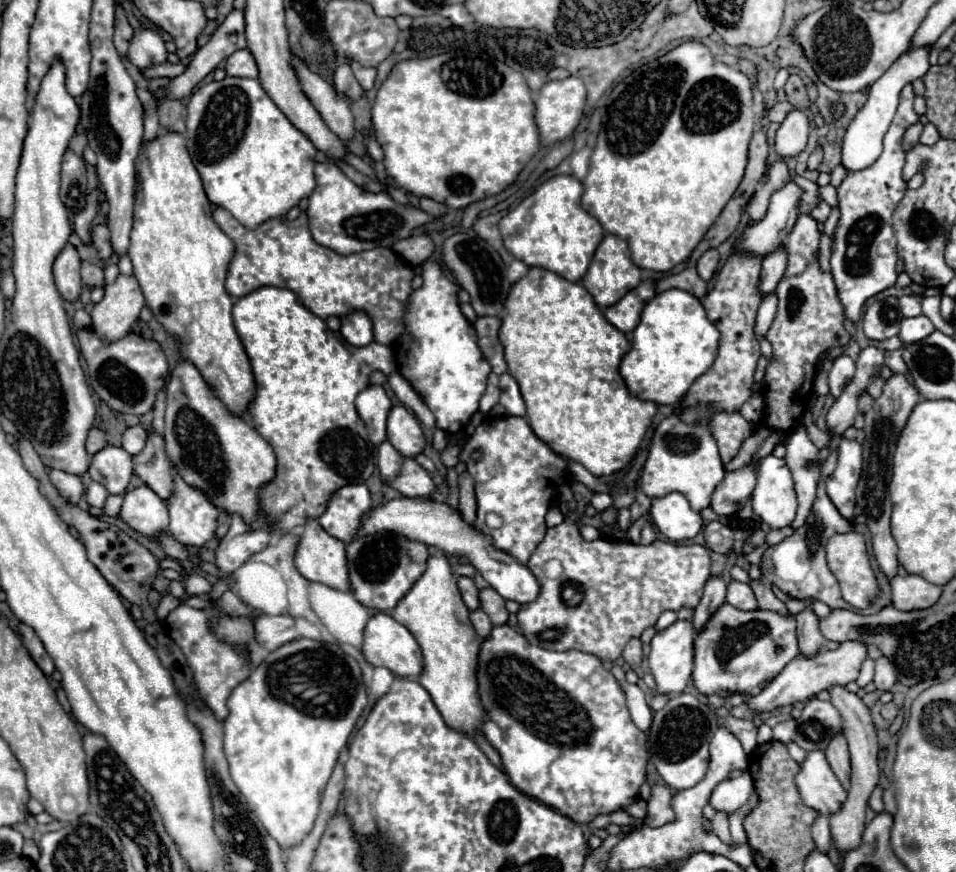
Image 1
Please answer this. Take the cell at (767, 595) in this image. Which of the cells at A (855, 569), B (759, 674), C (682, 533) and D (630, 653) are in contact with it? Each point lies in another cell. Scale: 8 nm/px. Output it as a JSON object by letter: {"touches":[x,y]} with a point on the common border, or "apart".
{"A":"apart","B":{"touches":[775,611]},"C":"apart","D":"apart"}

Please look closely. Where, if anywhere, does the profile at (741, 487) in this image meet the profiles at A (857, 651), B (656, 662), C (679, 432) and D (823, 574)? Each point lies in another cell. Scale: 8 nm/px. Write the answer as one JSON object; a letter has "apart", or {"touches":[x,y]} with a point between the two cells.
{"A":"apart","B":"apart","C":{"touches":[716,487]},"D":"apart"}

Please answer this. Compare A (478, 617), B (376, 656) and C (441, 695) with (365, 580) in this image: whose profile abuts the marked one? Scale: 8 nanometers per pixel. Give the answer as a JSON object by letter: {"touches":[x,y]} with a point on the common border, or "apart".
{"A":"apart","B":{"touches":[382,611]},"C":{"touches":[414,584]}}

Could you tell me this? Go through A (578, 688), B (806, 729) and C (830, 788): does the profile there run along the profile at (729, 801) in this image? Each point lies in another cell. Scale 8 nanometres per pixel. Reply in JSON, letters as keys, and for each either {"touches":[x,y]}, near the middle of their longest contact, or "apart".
{"A":"apart","B":"apart","C":"apart"}

